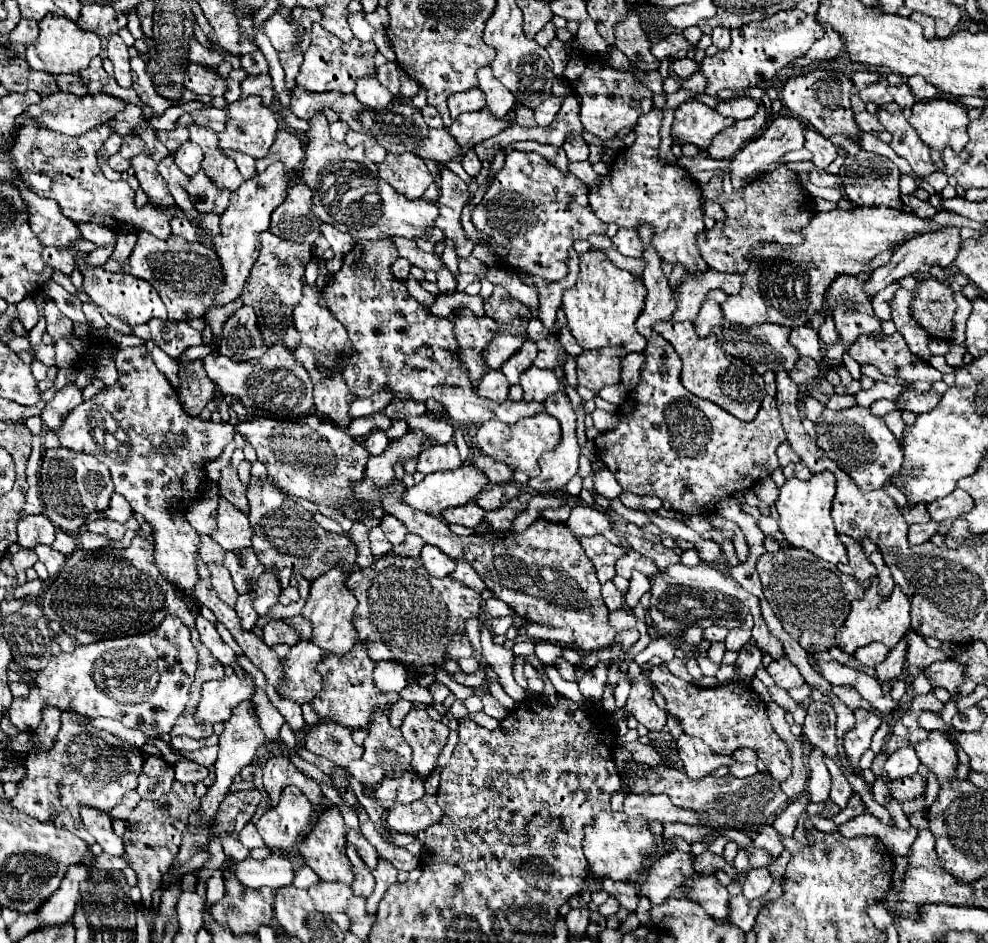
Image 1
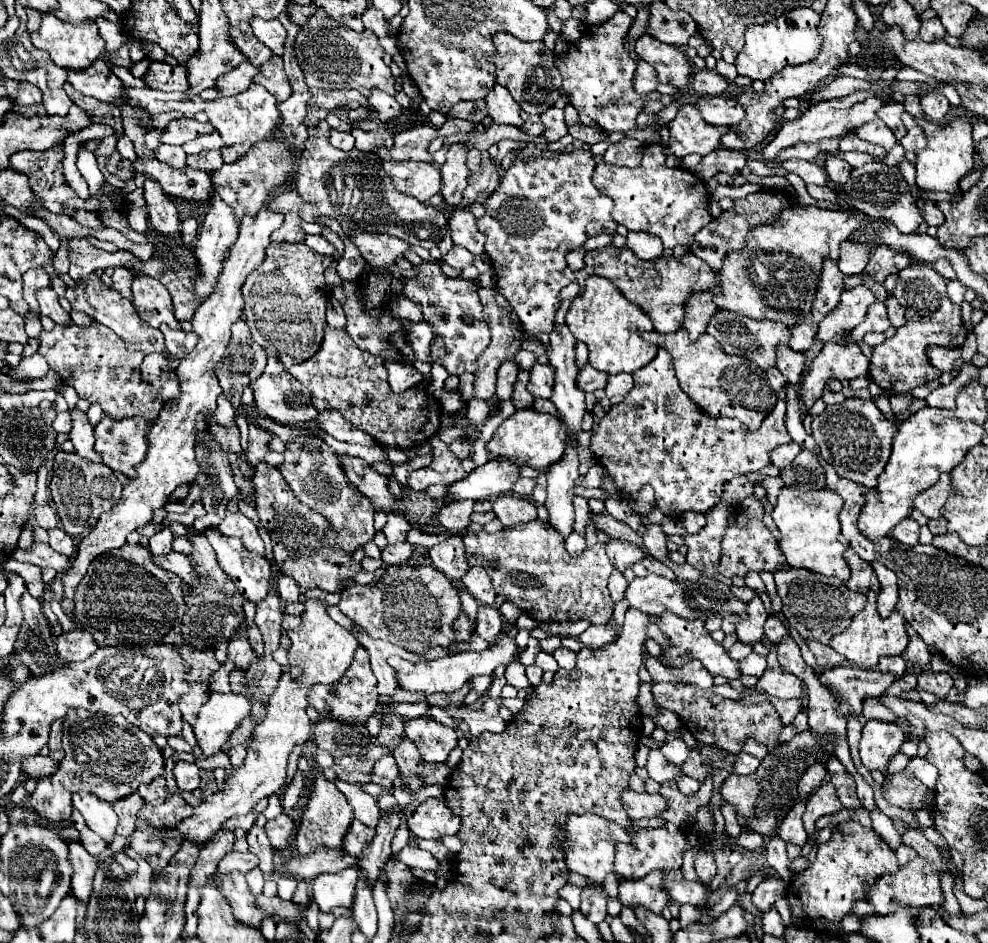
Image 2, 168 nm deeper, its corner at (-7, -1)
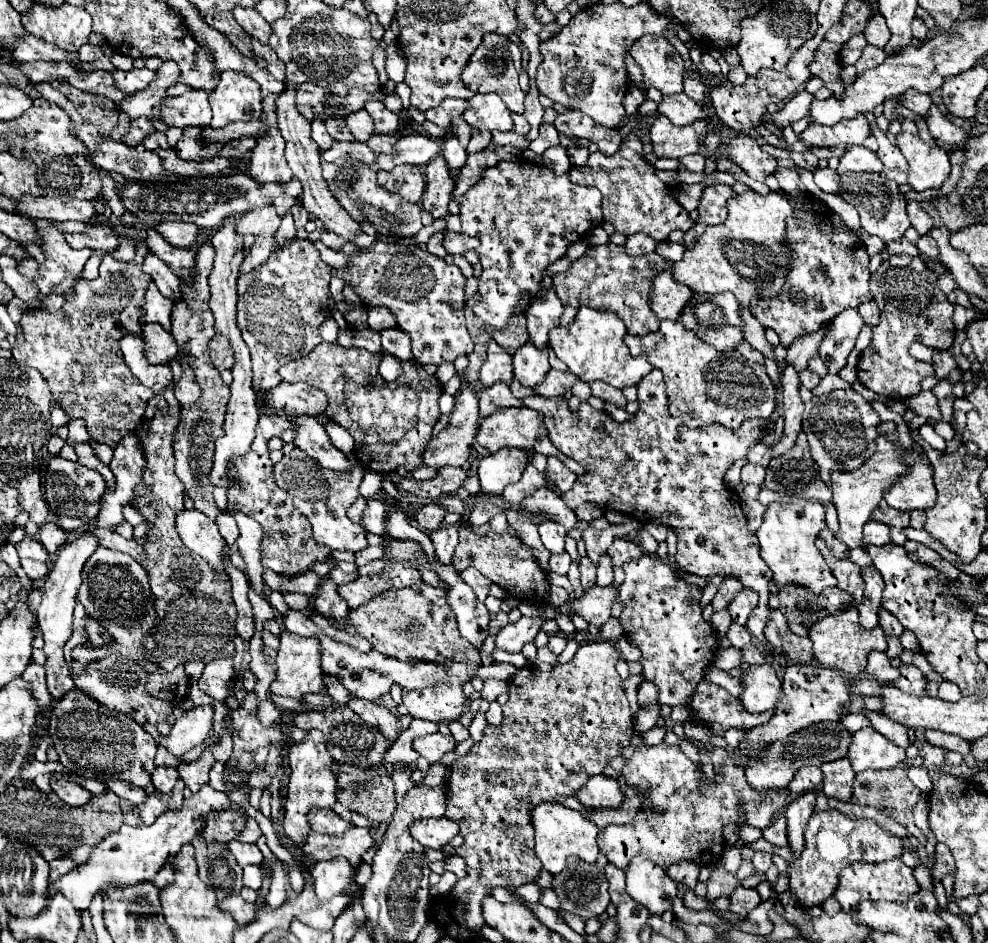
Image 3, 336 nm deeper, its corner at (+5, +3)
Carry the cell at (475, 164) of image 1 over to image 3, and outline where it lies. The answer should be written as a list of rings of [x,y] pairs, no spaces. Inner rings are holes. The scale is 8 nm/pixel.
[[[448,139],[444,145],[442,145],[442,157],[446,159],[448,167],[450,169],[460,169],[466,165],[466,149],[460,145],[458,139]]]

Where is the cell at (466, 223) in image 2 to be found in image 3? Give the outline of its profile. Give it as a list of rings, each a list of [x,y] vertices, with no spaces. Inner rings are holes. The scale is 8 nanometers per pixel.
[[[444,231],[444,249],[452,255],[464,253],[468,249],[476,249],[478,247],[478,239],[472,239],[464,233],[454,233],[454,231]]]

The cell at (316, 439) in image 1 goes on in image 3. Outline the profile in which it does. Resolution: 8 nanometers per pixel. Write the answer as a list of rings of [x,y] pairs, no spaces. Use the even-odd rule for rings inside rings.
[[[294,447],[290,455],[286,455],[276,467],[274,467],[274,481],[280,489],[288,491],[292,495],[294,507],[302,513],[308,515],[308,521],[312,525],[312,539],[320,545],[326,545],[330,551],[360,551],[364,549],[366,535],[364,529],[354,525],[346,511],[348,507],[358,499],[358,485],[364,477],[364,469],[356,469],[350,475],[340,475],[334,471],[328,471],[320,467],[316,461],[308,459],[308,455],[300,449]]]

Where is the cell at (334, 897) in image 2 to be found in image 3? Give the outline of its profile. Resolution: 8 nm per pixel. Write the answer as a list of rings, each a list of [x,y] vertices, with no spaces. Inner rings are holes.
[[[330,859],[314,863],[308,873],[312,875],[314,893],[320,901],[332,899],[334,895],[344,893],[350,887],[354,869],[346,859]]]

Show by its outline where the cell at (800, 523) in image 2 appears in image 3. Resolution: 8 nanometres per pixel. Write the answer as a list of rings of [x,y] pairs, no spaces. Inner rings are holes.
[[[792,497],[788,501],[774,501],[766,507],[764,521],[756,533],[760,541],[760,557],[772,569],[778,587],[794,581],[810,587],[814,593],[822,593],[826,587],[836,585],[836,577],[832,575],[820,549],[816,547],[816,537],[826,527],[824,513],[826,509],[822,503],[806,501],[800,497]]]

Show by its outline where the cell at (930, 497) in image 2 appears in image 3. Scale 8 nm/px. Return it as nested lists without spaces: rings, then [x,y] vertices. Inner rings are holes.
[[[908,455],[906,457],[910,465],[910,473],[900,477],[896,485],[890,487],[890,493],[886,493],[886,503],[890,507],[900,511],[914,511],[914,509],[926,509],[932,507],[936,501],[936,489],[932,483],[932,465],[928,459]]]

